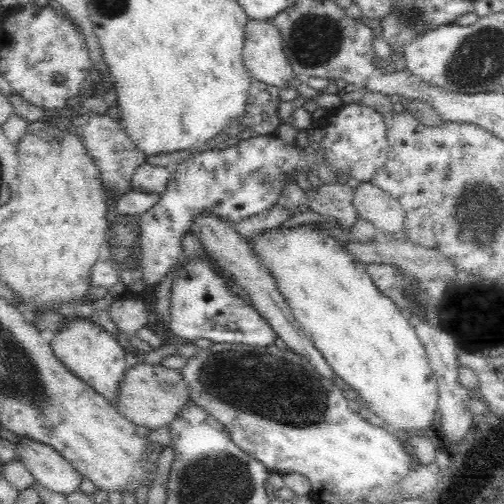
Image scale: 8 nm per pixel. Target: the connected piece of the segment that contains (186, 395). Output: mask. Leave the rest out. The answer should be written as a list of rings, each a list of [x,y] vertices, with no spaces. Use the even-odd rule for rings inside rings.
[[[149,360],[146,364],[141,361],[124,373],[118,386],[118,398],[114,407],[136,426],[146,426],[150,430],[156,430],[168,427],[190,398],[190,389],[179,370],[165,368]]]

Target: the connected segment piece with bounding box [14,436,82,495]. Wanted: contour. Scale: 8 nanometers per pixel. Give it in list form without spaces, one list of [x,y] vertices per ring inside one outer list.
[[[18,436],[16,440],[17,460],[22,461],[28,472],[44,487],[58,495],[70,495],[71,492],[79,490],[82,482],[82,475],[54,448],[35,440],[30,440],[29,436]]]

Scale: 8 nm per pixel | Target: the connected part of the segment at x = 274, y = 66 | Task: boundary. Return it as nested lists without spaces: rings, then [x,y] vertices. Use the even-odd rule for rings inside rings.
[[[249,19],[244,28],[243,64],[260,82],[289,88],[290,82],[299,77],[294,73],[283,51],[280,31],[271,20]]]

